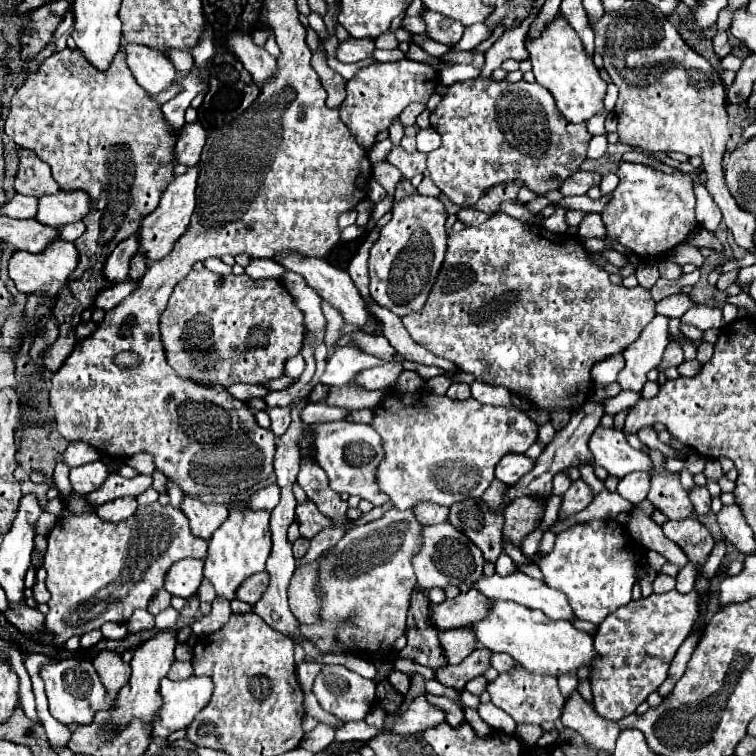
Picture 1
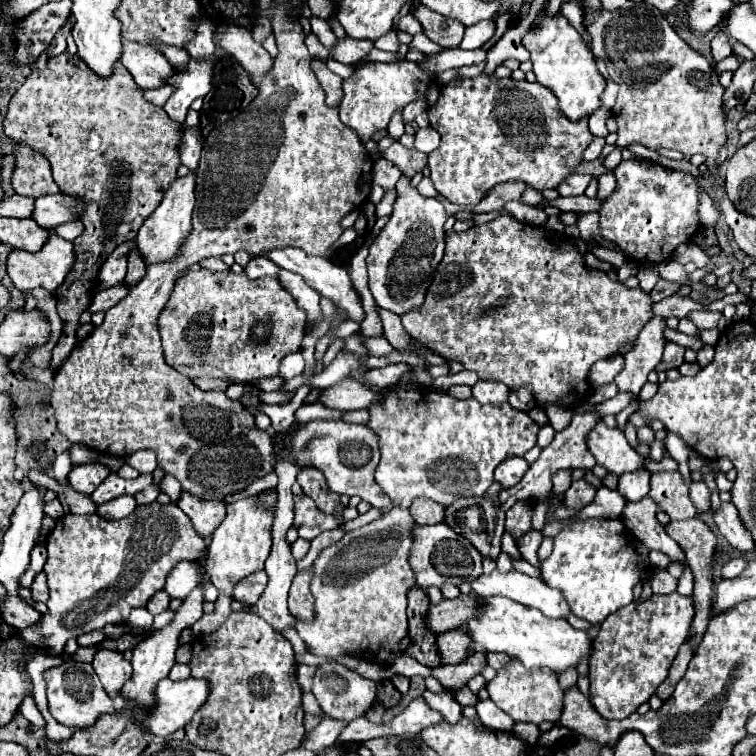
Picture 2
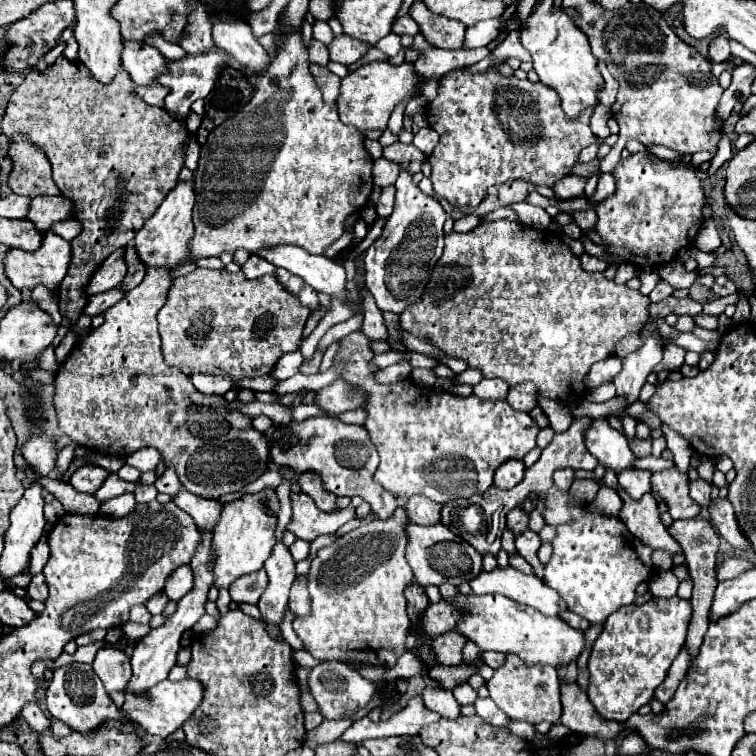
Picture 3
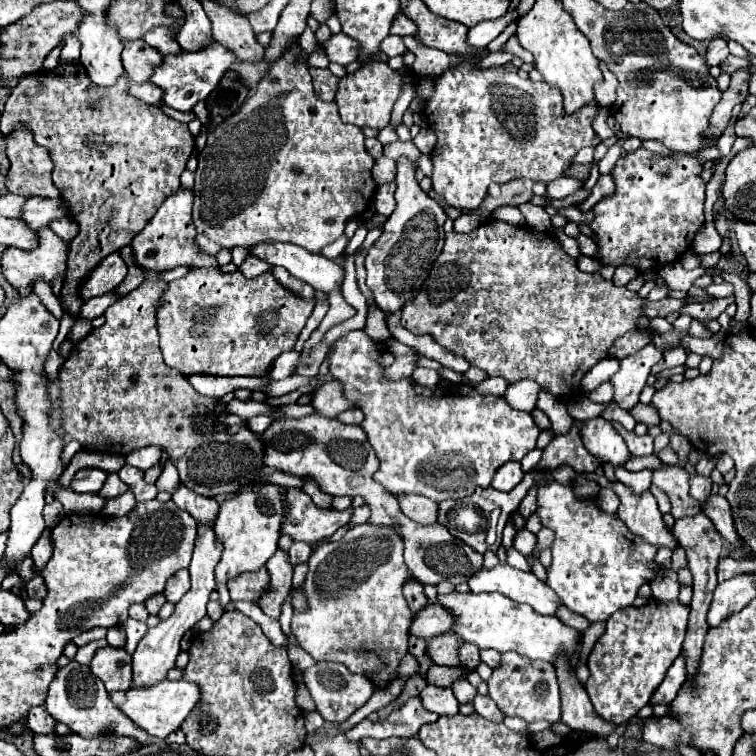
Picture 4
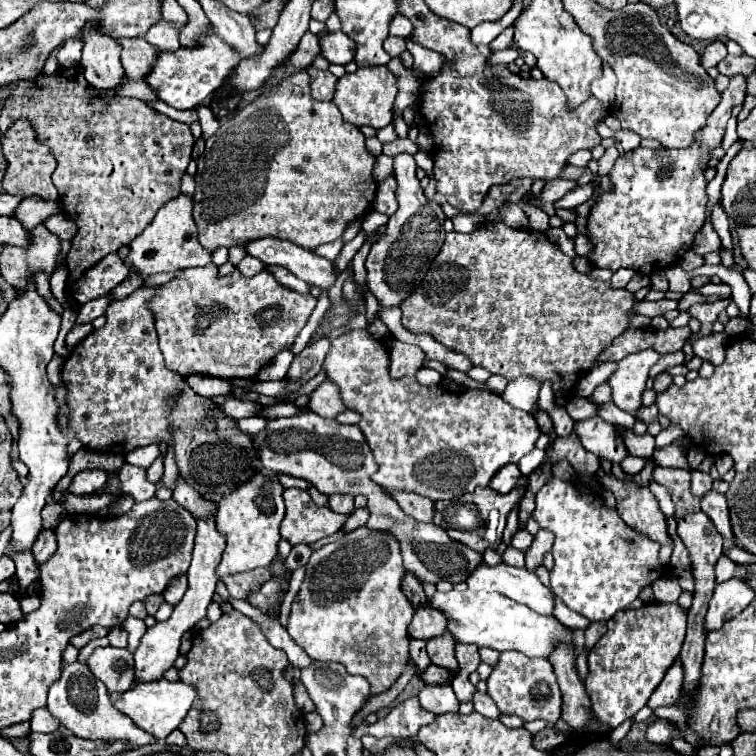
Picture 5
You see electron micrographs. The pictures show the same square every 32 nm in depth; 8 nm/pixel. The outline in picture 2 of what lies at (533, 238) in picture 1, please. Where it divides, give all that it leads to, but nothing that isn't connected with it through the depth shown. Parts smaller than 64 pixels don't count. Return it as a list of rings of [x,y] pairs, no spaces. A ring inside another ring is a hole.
[[[500,216],[500,218],[496,218],[496,220],[488,222],[488,224],[474,226],[470,230],[466,230],[466,232],[452,232],[450,236],[446,236],[444,258],[440,260],[440,264],[438,264],[438,268],[434,272],[432,284],[430,284],[430,288],[426,292],[426,298],[424,298],[422,306],[406,312],[402,316],[402,320],[404,320],[406,332],[414,340],[422,342],[432,352],[438,352],[446,360],[462,362],[466,366],[466,370],[478,372],[482,380],[500,380],[512,390],[520,388],[520,386],[526,386],[526,384],[532,384],[534,398],[536,398],[538,404],[554,402],[554,404],[560,404],[560,406],[566,406],[566,408],[574,408],[590,392],[590,386],[588,386],[588,370],[590,370],[590,366],[594,362],[598,362],[598,360],[614,356],[618,352],[620,344],[624,344],[628,340],[634,340],[640,334],[640,330],[644,328],[644,324],[648,320],[652,320],[652,316],[654,316],[652,314],[652,298],[646,292],[642,292],[640,288],[630,290],[624,284],[616,284],[602,270],[584,268],[582,254],[574,248],[572,238],[568,238],[566,234],[560,234],[560,232],[554,232],[554,230],[548,230],[548,228],[528,226],[528,224],[522,224],[522,222],[518,222],[518,220],[510,218],[510,216]]]

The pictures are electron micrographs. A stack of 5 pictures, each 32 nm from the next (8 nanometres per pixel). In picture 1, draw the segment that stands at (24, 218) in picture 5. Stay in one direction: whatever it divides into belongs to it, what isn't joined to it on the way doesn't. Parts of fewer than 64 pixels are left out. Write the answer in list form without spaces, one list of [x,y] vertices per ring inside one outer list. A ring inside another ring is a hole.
[[[56,192],[50,196],[38,198],[36,220],[40,224],[60,228],[64,224],[82,220],[88,214],[88,196],[84,192]]]

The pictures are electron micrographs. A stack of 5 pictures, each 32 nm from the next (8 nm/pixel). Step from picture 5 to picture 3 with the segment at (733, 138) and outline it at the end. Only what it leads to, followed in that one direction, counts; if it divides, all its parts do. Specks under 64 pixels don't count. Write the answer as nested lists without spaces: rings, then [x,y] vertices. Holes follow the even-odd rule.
[[[723,134],[718,145],[716,157],[714,157],[711,161],[711,166],[708,169],[708,174],[713,176],[717,170],[731,158],[731,139],[726,134]]]

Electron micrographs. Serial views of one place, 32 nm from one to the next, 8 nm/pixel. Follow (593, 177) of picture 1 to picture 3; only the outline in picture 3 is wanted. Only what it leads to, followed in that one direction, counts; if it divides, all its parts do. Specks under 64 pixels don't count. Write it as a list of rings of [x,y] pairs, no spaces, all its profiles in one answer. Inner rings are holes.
[[[564,176],[562,180],[558,180],[550,190],[554,192],[556,198],[560,200],[566,200],[566,198],[574,198],[574,196],[580,196],[584,192],[584,184],[586,184],[586,178],[578,178],[578,176]]]

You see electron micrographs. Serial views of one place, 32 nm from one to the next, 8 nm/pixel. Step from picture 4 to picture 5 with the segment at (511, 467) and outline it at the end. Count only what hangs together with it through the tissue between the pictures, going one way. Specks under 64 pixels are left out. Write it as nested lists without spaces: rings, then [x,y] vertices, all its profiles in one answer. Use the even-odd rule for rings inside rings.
[[[508,464],[504,468],[500,468],[500,472],[496,472],[496,476],[492,478],[492,484],[490,488],[494,492],[500,492],[500,494],[508,494],[514,486],[516,486],[516,480],[520,478],[520,470],[516,464]]]

